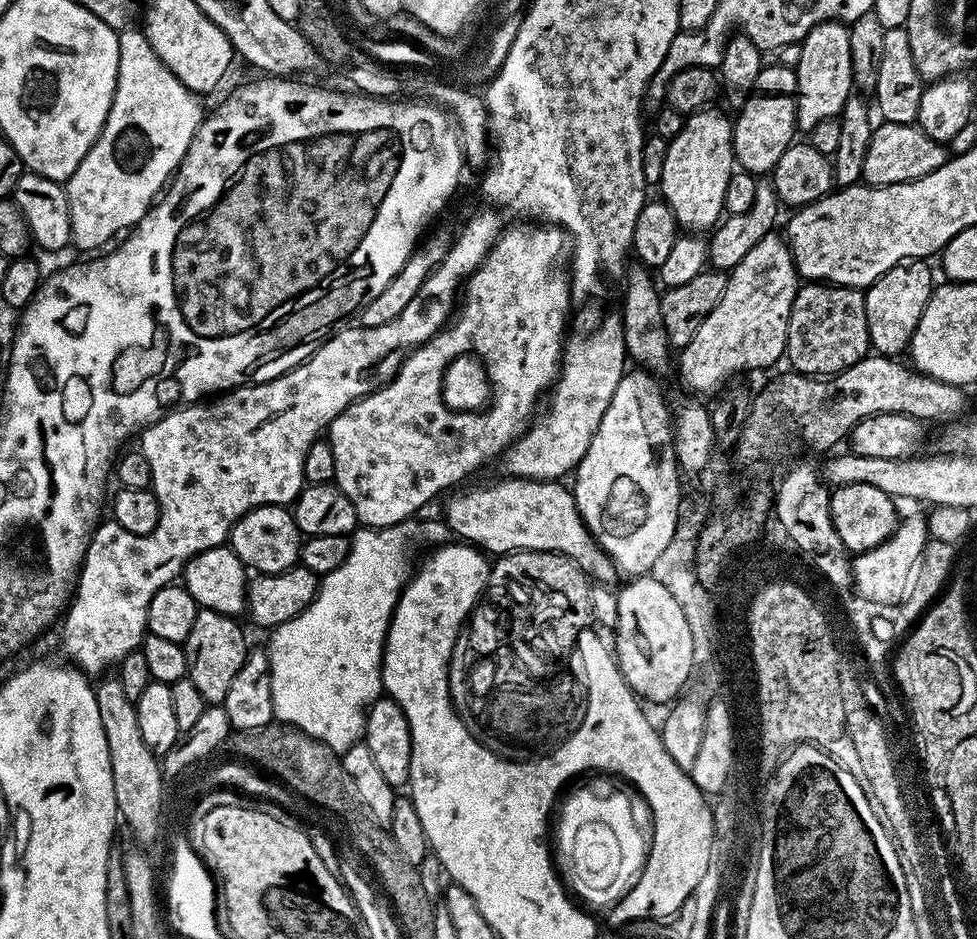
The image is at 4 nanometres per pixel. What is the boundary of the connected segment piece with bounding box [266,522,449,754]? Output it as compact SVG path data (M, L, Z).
M443 522L416 523L395 524L392 528L361 527L353 532L342 566L322 577L316 600L310 602L302 614L271 629L272 641L266 644L266 651L270 658L275 719L293 724L338 754L361 743L368 709L375 700L381 699L380 668L384 664L384 643L400 594L414 572L412 556L408 553L412 543L420 544L428 539L443 541L449 535L448 526Z

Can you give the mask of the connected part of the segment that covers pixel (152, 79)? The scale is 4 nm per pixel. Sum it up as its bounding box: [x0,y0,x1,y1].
[66,30,202,250]

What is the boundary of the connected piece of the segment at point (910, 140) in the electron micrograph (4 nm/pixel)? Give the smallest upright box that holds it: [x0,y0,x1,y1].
[863,123,946,188]

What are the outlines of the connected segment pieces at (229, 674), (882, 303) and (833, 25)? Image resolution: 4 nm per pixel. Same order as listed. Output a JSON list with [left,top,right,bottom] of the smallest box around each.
[[184,608,250,705],[864,259,934,358],[795,20,853,134]]

